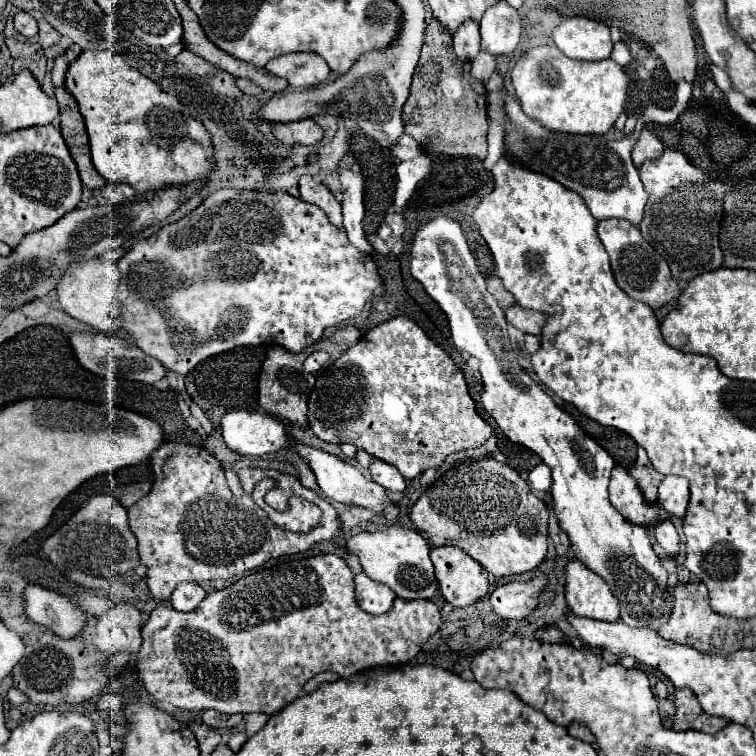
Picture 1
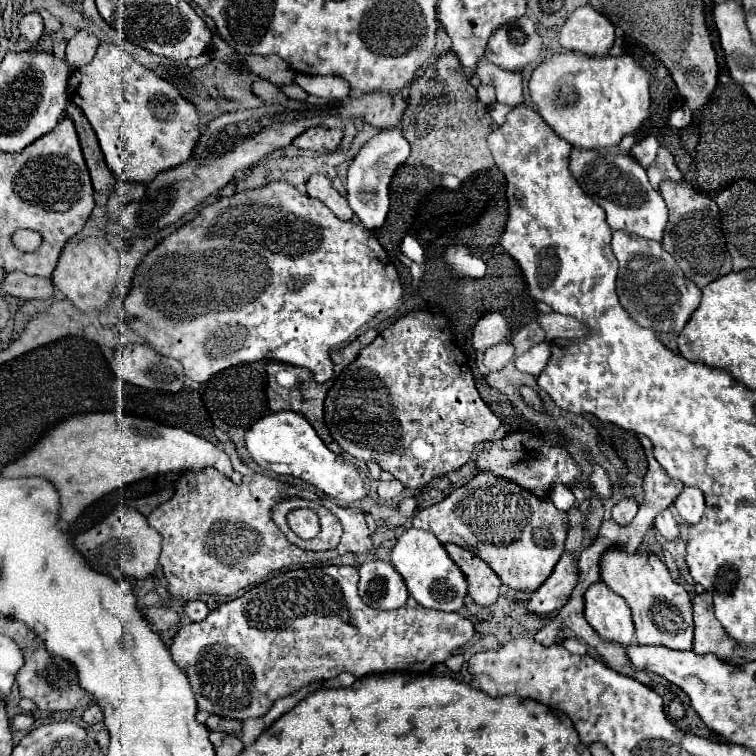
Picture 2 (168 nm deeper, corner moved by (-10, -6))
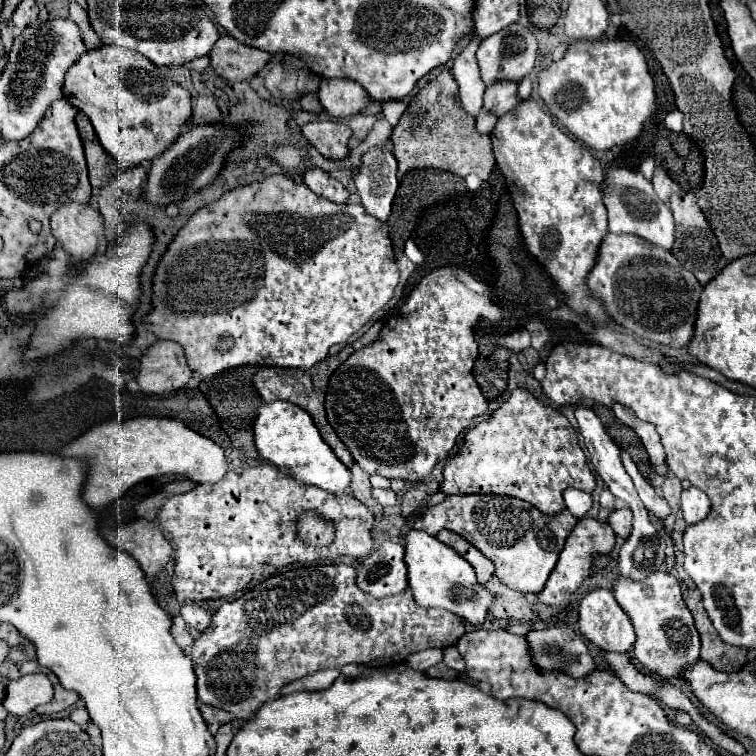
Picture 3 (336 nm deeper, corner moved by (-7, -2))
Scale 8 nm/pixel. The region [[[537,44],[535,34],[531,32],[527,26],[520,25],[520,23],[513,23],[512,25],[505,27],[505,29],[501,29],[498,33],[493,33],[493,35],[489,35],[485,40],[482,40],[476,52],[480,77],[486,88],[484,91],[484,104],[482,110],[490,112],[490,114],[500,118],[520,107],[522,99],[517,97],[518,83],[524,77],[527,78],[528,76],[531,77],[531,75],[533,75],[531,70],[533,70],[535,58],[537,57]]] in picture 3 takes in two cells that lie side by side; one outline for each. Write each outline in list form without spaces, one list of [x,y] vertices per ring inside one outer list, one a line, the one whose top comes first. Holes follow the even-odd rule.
[[[513,23],[482,40],[476,52],[476,59],[485,88],[498,82],[519,83],[524,77],[531,77],[537,57],[537,44],[535,34],[520,23]]]
[[[498,82],[489,86],[484,91],[482,110],[498,118],[517,110],[522,103],[522,99],[517,97],[517,89],[518,83],[514,82]]]

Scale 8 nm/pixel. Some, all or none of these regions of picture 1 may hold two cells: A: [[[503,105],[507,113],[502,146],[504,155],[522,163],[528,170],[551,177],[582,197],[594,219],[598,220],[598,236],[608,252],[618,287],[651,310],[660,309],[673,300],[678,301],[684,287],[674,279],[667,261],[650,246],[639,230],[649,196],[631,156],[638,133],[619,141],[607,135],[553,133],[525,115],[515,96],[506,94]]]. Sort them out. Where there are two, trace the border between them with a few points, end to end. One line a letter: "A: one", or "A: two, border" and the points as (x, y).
A: two, border (598, 222), (602, 219), (613, 217), (624, 219), (638, 227)

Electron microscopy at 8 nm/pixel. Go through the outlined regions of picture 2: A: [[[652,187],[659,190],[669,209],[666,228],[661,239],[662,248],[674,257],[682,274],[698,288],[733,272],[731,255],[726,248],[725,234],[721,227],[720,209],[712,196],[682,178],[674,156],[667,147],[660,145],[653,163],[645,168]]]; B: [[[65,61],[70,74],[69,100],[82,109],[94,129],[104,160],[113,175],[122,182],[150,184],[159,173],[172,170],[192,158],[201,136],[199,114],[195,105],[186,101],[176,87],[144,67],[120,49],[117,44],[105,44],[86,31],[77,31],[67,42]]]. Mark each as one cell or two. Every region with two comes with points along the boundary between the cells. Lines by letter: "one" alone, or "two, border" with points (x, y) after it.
A: two, border (681, 178), (677, 180), (665, 178), (658, 184), (659, 189)
B: two, border (101, 44), (97, 47), (91, 59), (83, 67), (79, 67), (71, 74)

